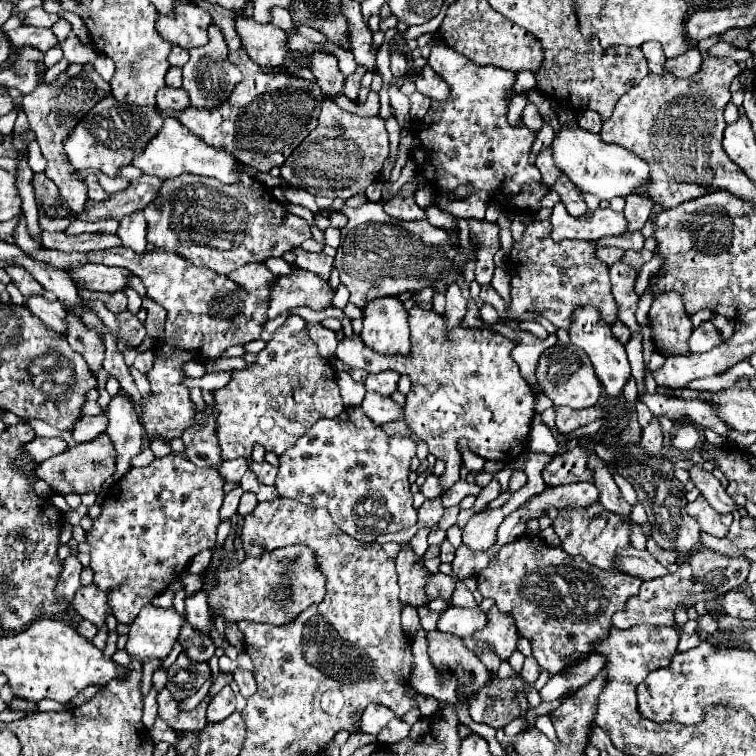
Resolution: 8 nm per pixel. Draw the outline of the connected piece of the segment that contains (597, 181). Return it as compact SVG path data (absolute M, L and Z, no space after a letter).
M579 126L561 128L557 132L553 140L553 158L557 168L561 168L569 176L569 180L579 186L579 190L595 194L599 200L611 200L615 196L625 198L629 194L647 194L647 186L651 180L649 164L621 146L605 144L599 134L591 134L587 130L581 130Z

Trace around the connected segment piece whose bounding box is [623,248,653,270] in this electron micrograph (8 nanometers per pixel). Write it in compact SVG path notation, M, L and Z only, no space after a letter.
M641 250L641 252L625 252L625 256L623 256L623 262L625 264L629 264L631 268L641 268L647 260L651 260L653 258L653 252L649 252L649 250Z

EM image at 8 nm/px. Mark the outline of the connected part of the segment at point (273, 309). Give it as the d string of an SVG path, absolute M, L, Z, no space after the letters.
M295 268L289 276L279 276L269 294L269 318L289 312L297 306L309 306L313 310L323 310L331 306L333 292L327 282L317 274Z

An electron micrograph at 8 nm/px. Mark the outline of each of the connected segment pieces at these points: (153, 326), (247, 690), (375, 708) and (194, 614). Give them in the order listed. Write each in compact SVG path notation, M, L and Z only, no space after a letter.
M149 296L143 298L141 306L147 310L147 320L145 320L147 336L151 336L151 338L161 336L161 328L165 326L165 308L161 308L161 304L157 304Z
M239 670L239 672L235 672L233 676L235 676L235 682L237 682L239 688L241 688L241 696L243 696L243 698L249 698L249 696L257 690L257 682L255 682L255 678L253 678L251 672Z
M369 704L365 708L365 712L361 714L361 730L363 732L369 732L369 734L379 734L379 730L389 722L393 720L393 710L381 706L381 704Z
M203 590L187 594L185 598L185 610L187 610L187 622L195 626L197 630L209 634L211 618L209 618L209 604L207 604L207 594Z

